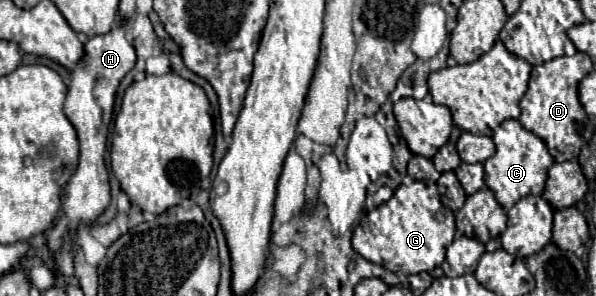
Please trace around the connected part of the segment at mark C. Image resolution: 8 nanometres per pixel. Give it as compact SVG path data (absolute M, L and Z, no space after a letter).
M504 120L494 130L492 140L496 144L496 154L484 162L484 172L486 172L484 182L494 192L502 208L510 210L516 204L516 200L528 194L540 196L546 184L548 168L554 164L554 158L550 156L546 144L530 130L526 130L518 120Z

